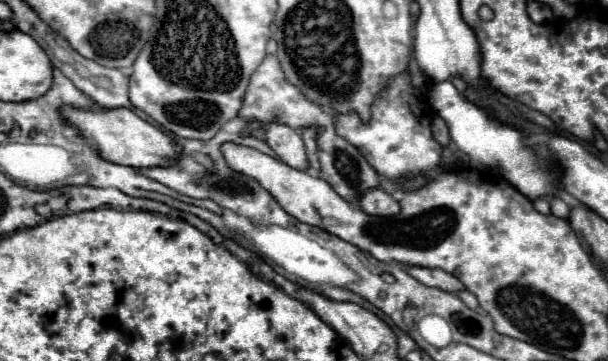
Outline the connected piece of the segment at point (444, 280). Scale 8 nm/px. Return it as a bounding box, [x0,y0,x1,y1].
[408,267,464,293]

